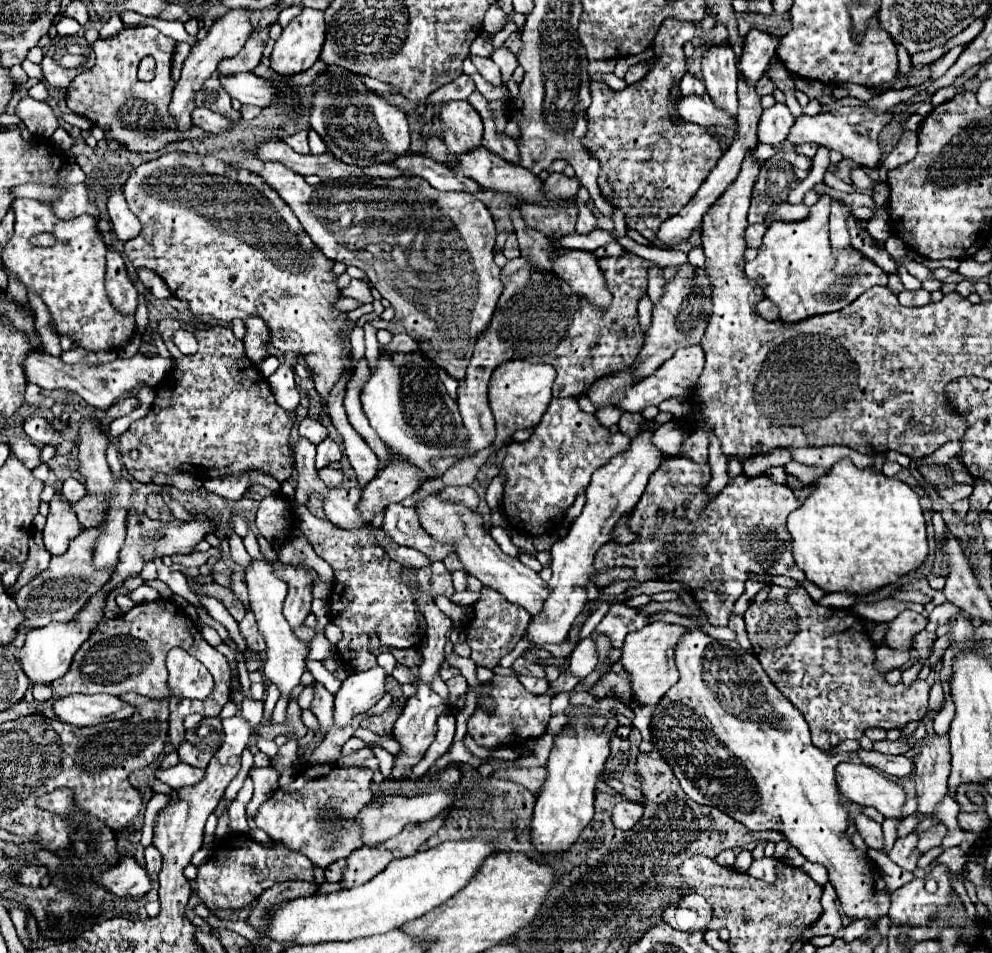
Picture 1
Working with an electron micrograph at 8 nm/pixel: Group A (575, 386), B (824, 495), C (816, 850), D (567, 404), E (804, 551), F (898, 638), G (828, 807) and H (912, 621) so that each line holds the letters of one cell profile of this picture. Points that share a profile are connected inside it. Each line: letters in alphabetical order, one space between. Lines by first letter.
A
B E
C G
D
F H

